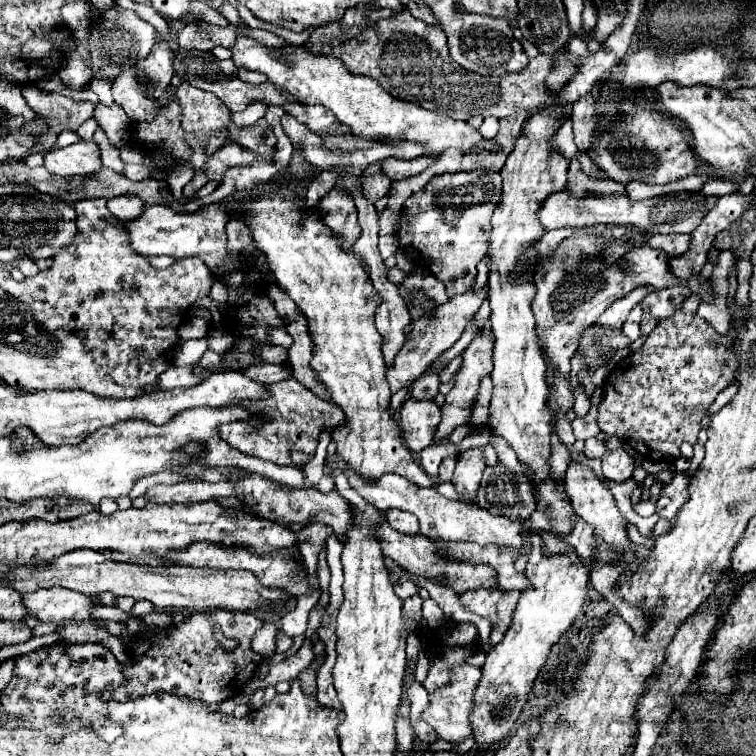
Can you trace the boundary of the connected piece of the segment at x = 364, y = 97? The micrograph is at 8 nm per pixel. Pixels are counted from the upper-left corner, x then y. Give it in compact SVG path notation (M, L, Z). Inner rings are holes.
M239 36L237 44L233 48L233 62L237 66L245 66L249 70L263 72L269 82L277 84L279 88L287 90L293 94L299 102L303 104L321 104L329 108L335 118L341 124L351 126L351 130L357 136L367 136L367 138L379 138L379 140L407 140L407 142L419 142L425 146L423 156L437 156L445 152L447 148L457 148L461 154L469 154L473 150L483 152L483 150L493 150L495 142L483 140L479 130L471 128L463 120L453 120L445 114L435 114L419 104L409 104L393 98L389 92L385 92L377 80L367 78L367 76L357 76L351 74L339 58L333 56L315 56L307 52L303 46L289 46L279 50L287 60L293 64L293 68L277 62L271 58L271 54L277 52L273 48L261 46L259 42Z

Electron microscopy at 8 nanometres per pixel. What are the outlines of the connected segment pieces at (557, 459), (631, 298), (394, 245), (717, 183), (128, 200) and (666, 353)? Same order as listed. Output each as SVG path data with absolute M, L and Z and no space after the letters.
M553 430L551 434L551 456L549 456L549 474L553 474L553 480L563 480L563 474L569 466L569 452L563 446L563 442L559 440L557 432Z
M637 288L633 292L629 292L627 296L623 296L621 300L613 302L603 314L601 314L601 324L605 324L605 328L621 328L623 322L627 320L629 312L651 292L653 288Z
M381 236L379 237L378 249L382 260L386 260L395 255L398 250L398 241L392 240L390 236Z
M713 180L703 186L705 196L723 196L723 194L731 194L735 190L739 190L739 182L733 182L733 180Z
M117 196L113 200L107 200L107 208L113 212L113 216L127 222L137 220L145 212L145 204L135 196Z
M677 310L671 318L659 320L643 346L629 354L621 364L617 364L605 378L603 400L597 408L599 428L609 436L617 436L645 458L665 458L663 462L679 458L679 446L683 442L689 442L691 446L697 444L697 434L701 430L701 420L705 418L707 408L713 404L715 396L733 380L733 372L737 368L733 346L737 340L737 328L733 324L727 334L719 334L705 318L697 314L685 314L683 310Z

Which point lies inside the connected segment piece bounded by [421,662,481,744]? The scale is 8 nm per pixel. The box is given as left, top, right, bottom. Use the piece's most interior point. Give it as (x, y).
(449, 706)

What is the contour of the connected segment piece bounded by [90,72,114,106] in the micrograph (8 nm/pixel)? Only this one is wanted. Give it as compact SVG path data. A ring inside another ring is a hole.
M97 72L97 76L91 81L90 89L98 95L101 104L110 106L114 103L111 82L99 72Z

